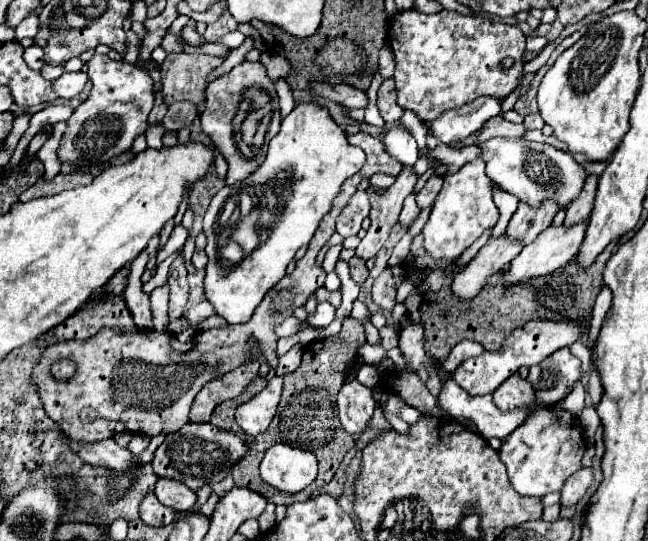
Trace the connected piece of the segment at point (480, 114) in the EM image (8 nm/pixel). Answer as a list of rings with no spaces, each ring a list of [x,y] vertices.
[[[482,96],[476,98],[474,102],[462,106],[462,108],[454,108],[448,110],[446,114],[438,116],[436,120],[430,122],[430,130],[434,132],[434,136],[442,142],[442,144],[450,144],[454,140],[462,140],[466,136],[470,136],[472,132],[480,130],[480,126],[502,112],[502,98],[490,98],[490,96]]]

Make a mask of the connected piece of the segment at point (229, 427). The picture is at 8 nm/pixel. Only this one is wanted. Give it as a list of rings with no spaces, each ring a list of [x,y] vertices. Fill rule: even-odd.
[[[352,316],[344,318],[342,330],[338,334],[308,344],[304,348],[304,356],[302,356],[302,362],[300,362],[298,370],[294,370],[294,374],[284,374],[284,390],[282,390],[282,400],[278,404],[278,414],[274,416],[274,420],[268,426],[268,430],[262,432],[260,436],[248,436],[248,434],[244,434],[244,430],[236,424],[234,412],[236,412],[238,404],[248,402],[252,396],[256,396],[264,388],[262,378],[254,378],[250,382],[250,386],[238,398],[226,400],[218,408],[214,408],[210,422],[214,426],[218,426],[220,430],[226,430],[226,432],[232,432],[232,434],[244,438],[244,442],[248,444],[248,452],[232,468],[232,476],[234,476],[236,486],[256,490],[256,492],[260,492],[262,496],[266,496],[274,504],[284,504],[284,494],[286,492],[274,490],[274,486],[262,482],[262,478],[258,474],[258,466],[260,466],[260,460],[262,460],[264,452],[272,444],[276,444],[276,442],[286,442],[286,444],[292,444],[292,446],[306,448],[306,450],[314,452],[316,458],[318,458],[318,466],[320,466],[318,468],[320,478],[328,476],[328,480],[332,480],[332,474],[336,472],[336,468],[342,462],[344,454],[356,444],[354,436],[348,434],[340,426],[334,402],[336,402],[336,396],[338,396],[338,392],[340,392],[340,388],[344,384],[346,366],[352,364],[352,362],[356,362],[358,348],[364,346],[364,344],[366,344],[364,326],[356,318],[352,318]]]

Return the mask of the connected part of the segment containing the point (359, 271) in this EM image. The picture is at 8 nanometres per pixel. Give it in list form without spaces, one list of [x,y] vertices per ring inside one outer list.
[[[352,258],[350,262],[348,262],[348,266],[350,266],[350,274],[352,274],[352,278],[354,278],[354,282],[358,282],[358,284],[362,284],[362,280],[366,278],[366,266],[364,266],[364,260],[362,258]]]

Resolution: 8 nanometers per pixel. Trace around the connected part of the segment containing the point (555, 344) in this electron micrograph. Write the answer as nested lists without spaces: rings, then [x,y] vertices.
[[[536,320],[536,322],[528,322],[524,328],[516,330],[498,352],[484,352],[482,356],[476,358],[468,358],[464,360],[456,372],[454,378],[458,382],[458,386],[462,386],[470,396],[482,396],[482,394],[490,394],[494,388],[498,388],[506,378],[510,378],[514,372],[518,372],[520,366],[534,366],[538,362],[542,362],[544,358],[548,358],[552,352],[570,346],[572,342],[576,342],[580,338],[580,334],[584,332],[584,326],[580,326],[580,322],[548,322],[548,320]]]

